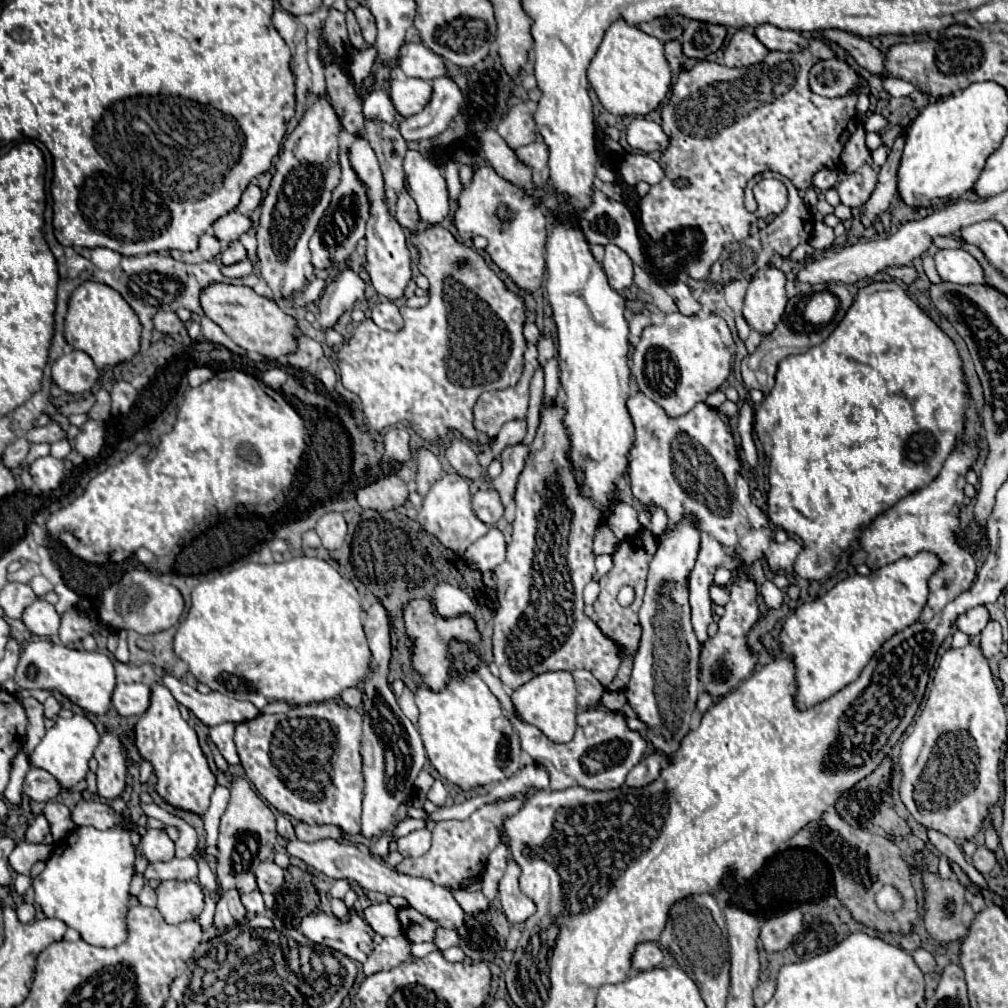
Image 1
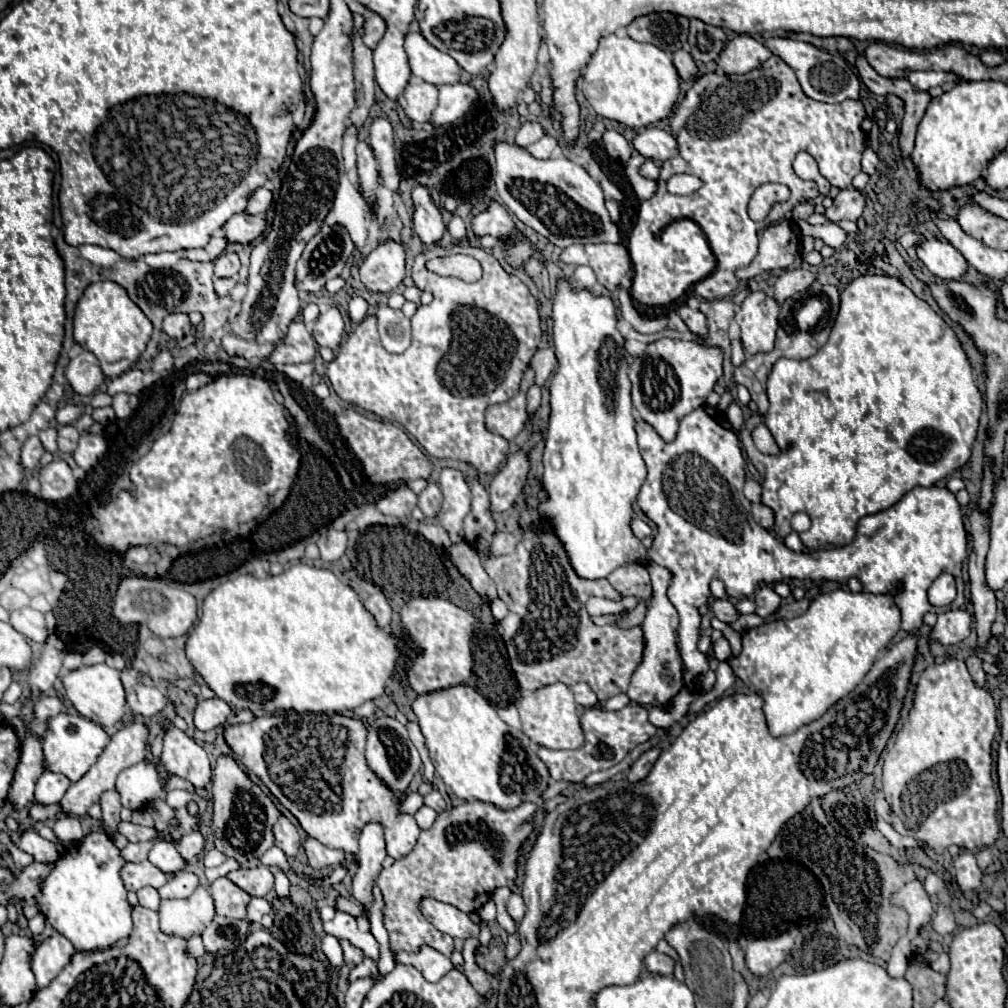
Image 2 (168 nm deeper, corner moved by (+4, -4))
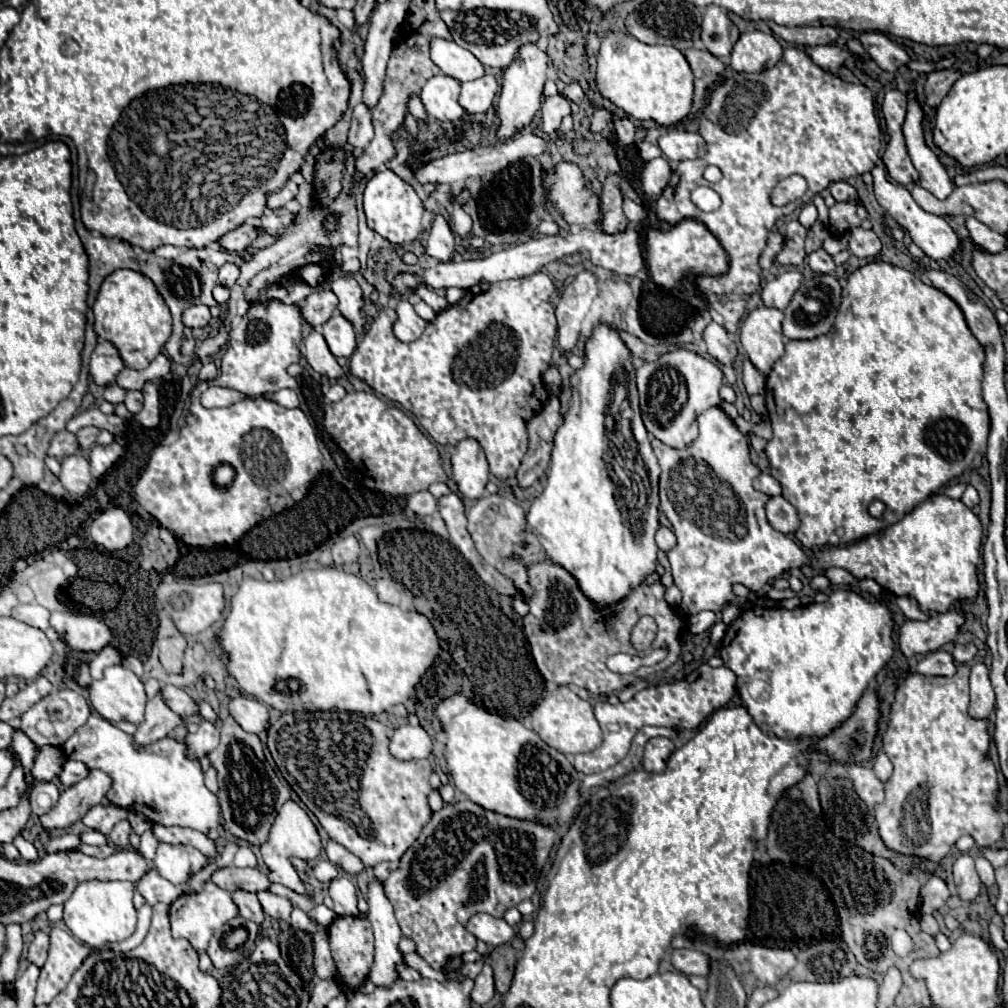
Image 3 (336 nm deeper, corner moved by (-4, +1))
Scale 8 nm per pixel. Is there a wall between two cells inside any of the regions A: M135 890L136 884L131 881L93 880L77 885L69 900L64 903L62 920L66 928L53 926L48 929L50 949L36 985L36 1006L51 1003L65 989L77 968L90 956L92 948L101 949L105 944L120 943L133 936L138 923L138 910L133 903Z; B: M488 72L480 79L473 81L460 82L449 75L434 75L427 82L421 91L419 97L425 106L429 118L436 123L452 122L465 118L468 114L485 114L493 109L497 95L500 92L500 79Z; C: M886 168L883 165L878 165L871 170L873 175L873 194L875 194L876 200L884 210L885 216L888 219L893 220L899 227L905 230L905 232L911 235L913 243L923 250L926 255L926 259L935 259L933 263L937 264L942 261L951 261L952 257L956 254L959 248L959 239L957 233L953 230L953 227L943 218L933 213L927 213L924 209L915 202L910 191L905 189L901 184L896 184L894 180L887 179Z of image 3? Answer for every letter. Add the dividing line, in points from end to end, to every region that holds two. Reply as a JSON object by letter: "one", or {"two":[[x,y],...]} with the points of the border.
{"A":{"two":[[66,927],[80,942],[91,948]]},"B":{"two":[[460,82],[458,103],[467,114]]},"C":"one"}

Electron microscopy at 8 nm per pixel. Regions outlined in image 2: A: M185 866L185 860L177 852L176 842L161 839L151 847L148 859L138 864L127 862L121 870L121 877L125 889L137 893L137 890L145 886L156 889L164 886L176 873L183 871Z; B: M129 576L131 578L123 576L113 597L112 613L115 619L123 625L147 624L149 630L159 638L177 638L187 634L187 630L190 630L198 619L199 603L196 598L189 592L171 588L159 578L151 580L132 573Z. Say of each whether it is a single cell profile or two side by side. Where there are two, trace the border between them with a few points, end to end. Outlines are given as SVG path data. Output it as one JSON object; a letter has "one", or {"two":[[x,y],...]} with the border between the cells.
{"A":{"two":[[148,858],[163,871],[175,873]]},"B":"one"}

